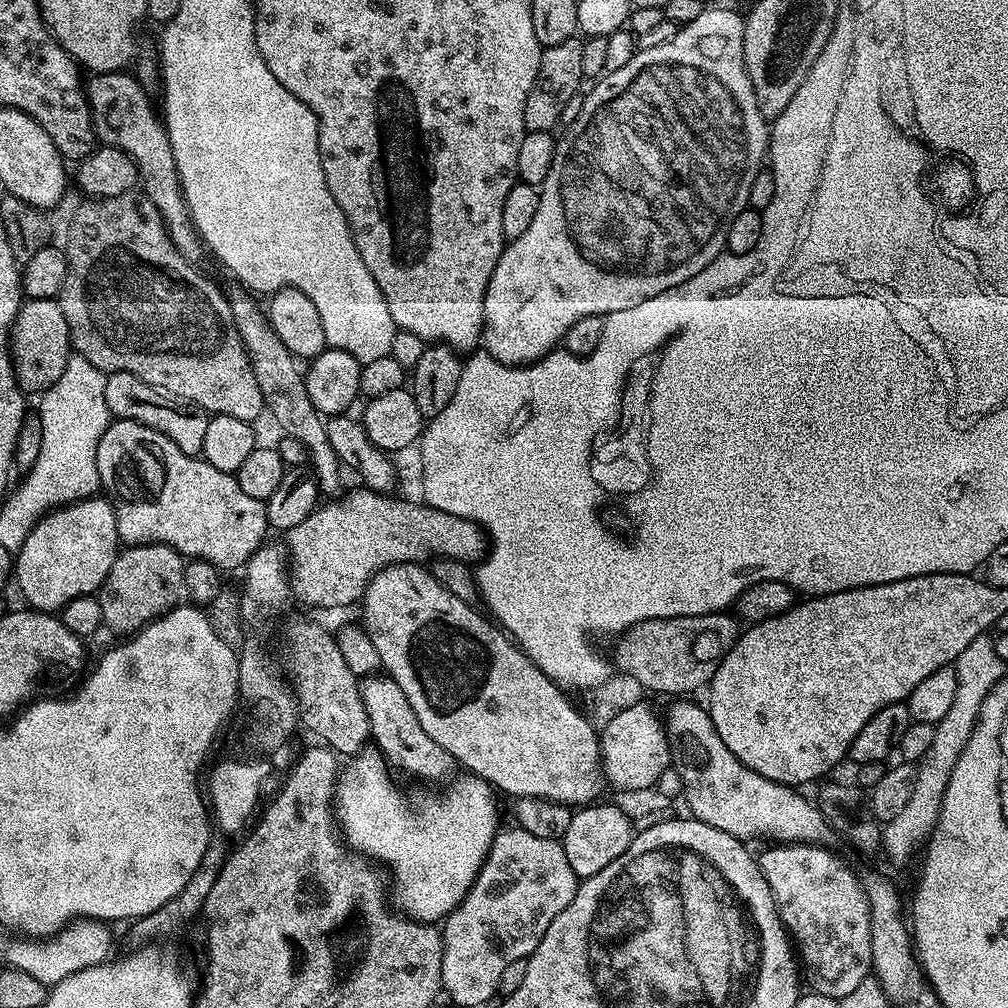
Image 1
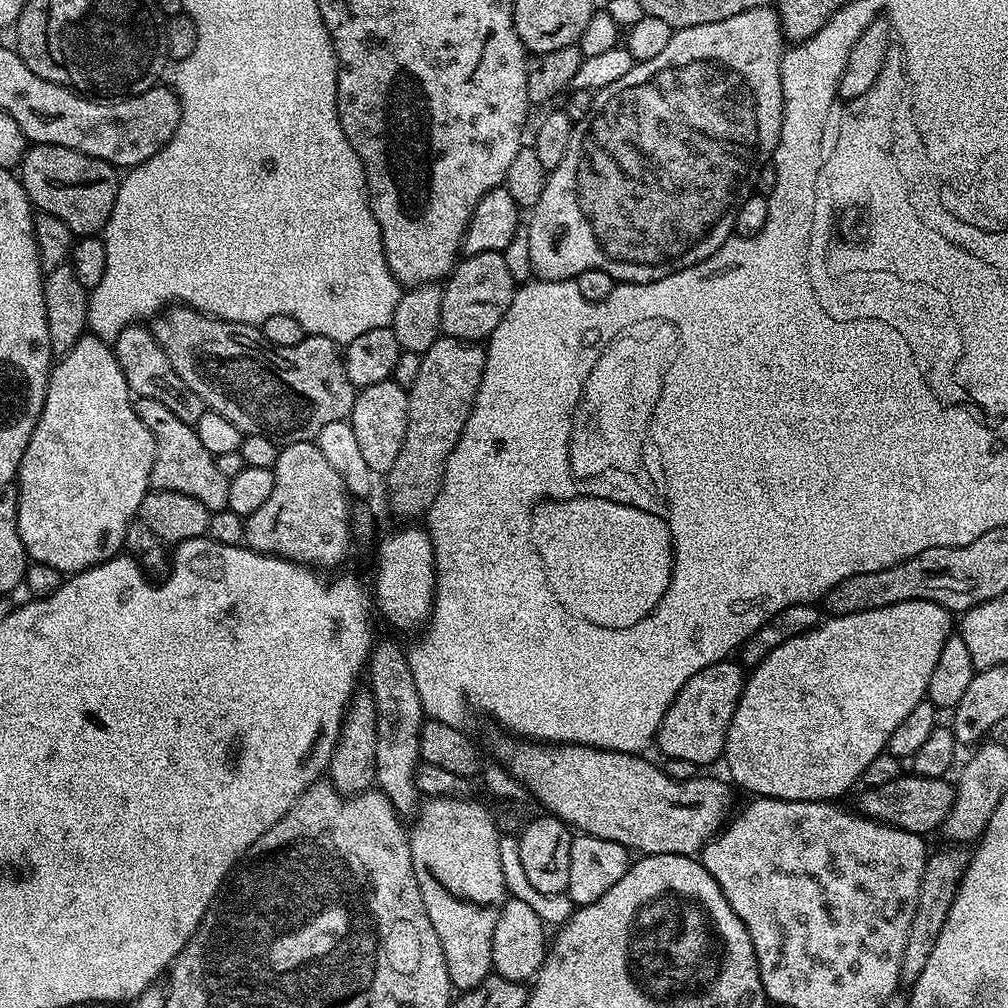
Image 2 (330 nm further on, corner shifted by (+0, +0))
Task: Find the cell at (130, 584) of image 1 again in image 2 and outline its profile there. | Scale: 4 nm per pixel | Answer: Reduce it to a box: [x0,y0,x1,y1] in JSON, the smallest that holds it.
[126,491,210,573]

